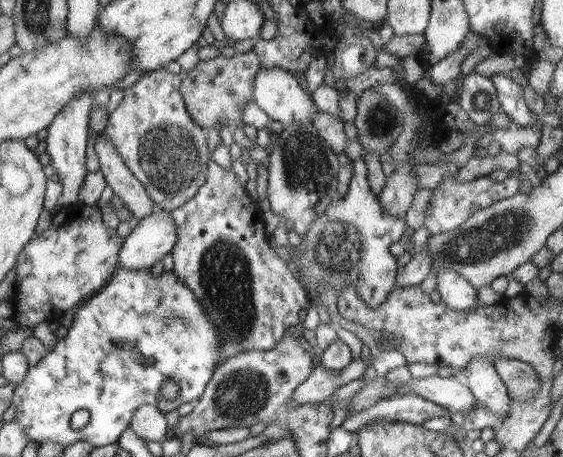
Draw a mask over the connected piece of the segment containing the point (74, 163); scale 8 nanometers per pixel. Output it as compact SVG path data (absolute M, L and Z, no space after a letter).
M81 93L73 99L62 111L53 119L53 122L43 132L43 139L46 142L46 152L49 155L51 164L59 175L59 182L62 184L62 196L58 203L69 205L78 202L79 189L87 174L85 166L86 143L89 139L89 114L92 113L92 100L94 93Z

